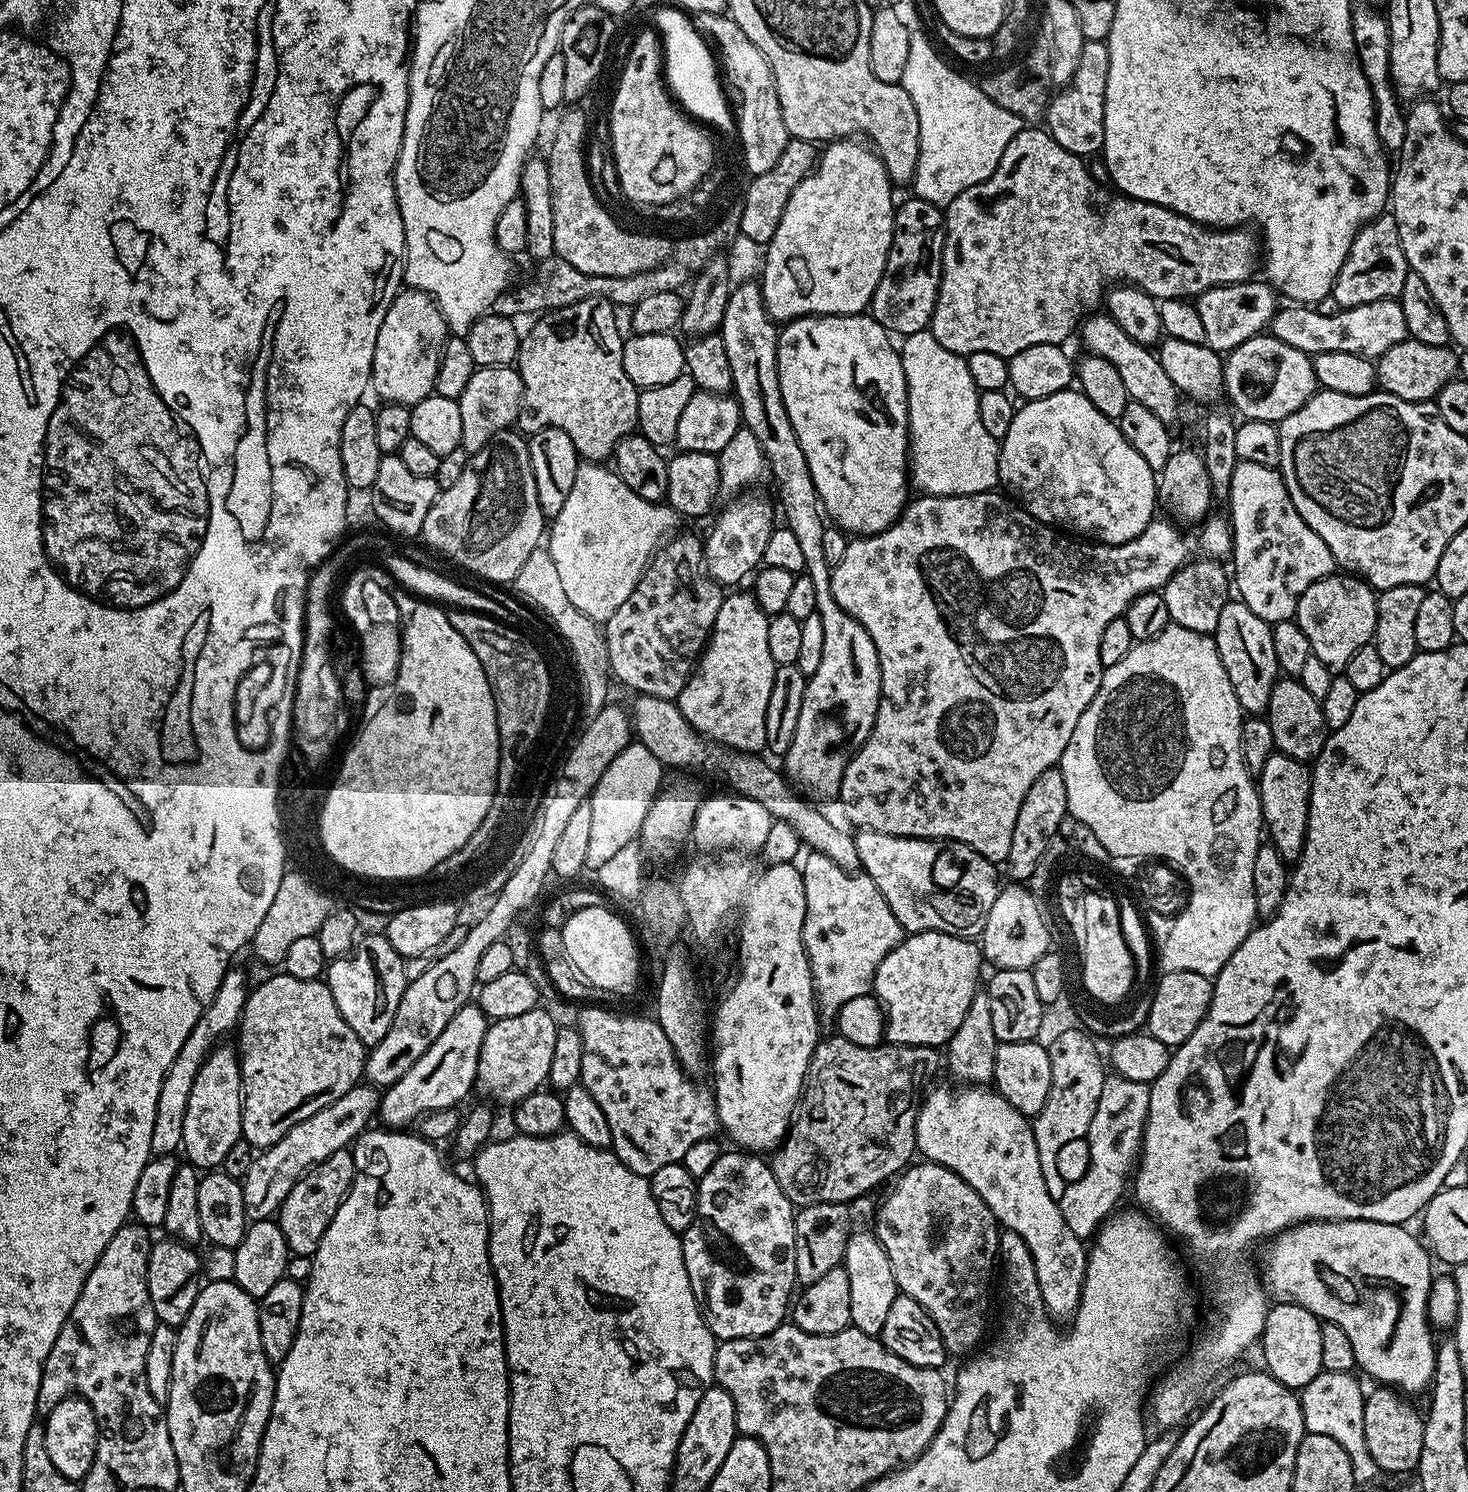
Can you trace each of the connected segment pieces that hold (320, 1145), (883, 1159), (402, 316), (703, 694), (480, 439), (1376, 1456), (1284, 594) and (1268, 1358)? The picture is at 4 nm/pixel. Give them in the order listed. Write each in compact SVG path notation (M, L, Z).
M361 1082L346 1094L342 1094L342 1098L330 1102L330 1106L318 1110L318 1114L310 1114L306 1122L298 1122L298 1126L294 1126L281 1140L274 1142L274 1146L253 1155L252 1165L242 1179L244 1205L249 1221L275 1217L286 1194L294 1190L296 1183L314 1165L330 1158L330 1154L348 1148L371 1125L368 1123L377 1115L381 1095L381 1089Z
M832 1036L821 1039L817 1044L814 1054L810 1058L808 1075L804 1077L804 1091L801 1095L796 1115L793 1119L788 1135L784 1137L783 1144L775 1149L770 1156L770 1167L778 1186L786 1194L786 1198L794 1206L806 1204L848 1204L856 1200L859 1196L867 1194L871 1188L879 1186L883 1180L891 1181L893 1177L909 1167L910 1161L916 1152L916 1119L920 1113L920 1105L926 1095L926 1089L933 1083L936 1071L942 1068L942 1056L936 1048L926 1046L914 1046L913 1044L889 1044L885 1043L884 1048L867 1048L864 1044L855 1044L852 1040L847 1040L844 1036Z
M416 289L397 293L386 318L382 320L378 341L375 342L370 386L379 397L378 400L412 407L433 395L443 348L449 336L444 315L431 296Z
M732 590L725 595L722 606L718 610L718 618L712 627L712 635L708 637L708 647L704 649L704 655L700 657L696 671L686 682L686 686L682 690L682 694L678 698L678 703L682 714L686 718L686 722L690 722L690 726L694 726L703 736L709 740L715 740L718 744L723 744L725 748L731 748L740 754L756 754L759 748L763 749L766 745L766 706L770 702L770 690L774 690L774 674L778 665L774 662L774 658L770 658L769 645L769 629L768 622L770 619L769 613L763 612L758 606L755 595L751 591L736 592L740 590Z
M477 367L470 382L466 382L466 390L462 390L459 399L462 410L462 442L460 447L471 454L482 450L500 433L509 431L520 419L520 404L523 400L522 378L515 367Z
M1378 1386L1367 1393L1363 1406L1363 1426L1366 1446L1377 1469L1390 1474L1404 1474L1418 1467L1424 1442L1424 1418L1399 1391L1388 1386Z
M1239 461L1230 478L1226 505L1232 511L1230 568L1234 573L1235 595L1267 624L1293 619L1302 593L1314 582L1337 571L1330 546L1306 526L1277 469Z
M1273 1303L1264 1319L1264 1335L1260 1337L1259 1347L1264 1347L1263 1367L1278 1382L1288 1388L1305 1388L1322 1371L1322 1330L1320 1319L1310 1310L1297 1304Z

